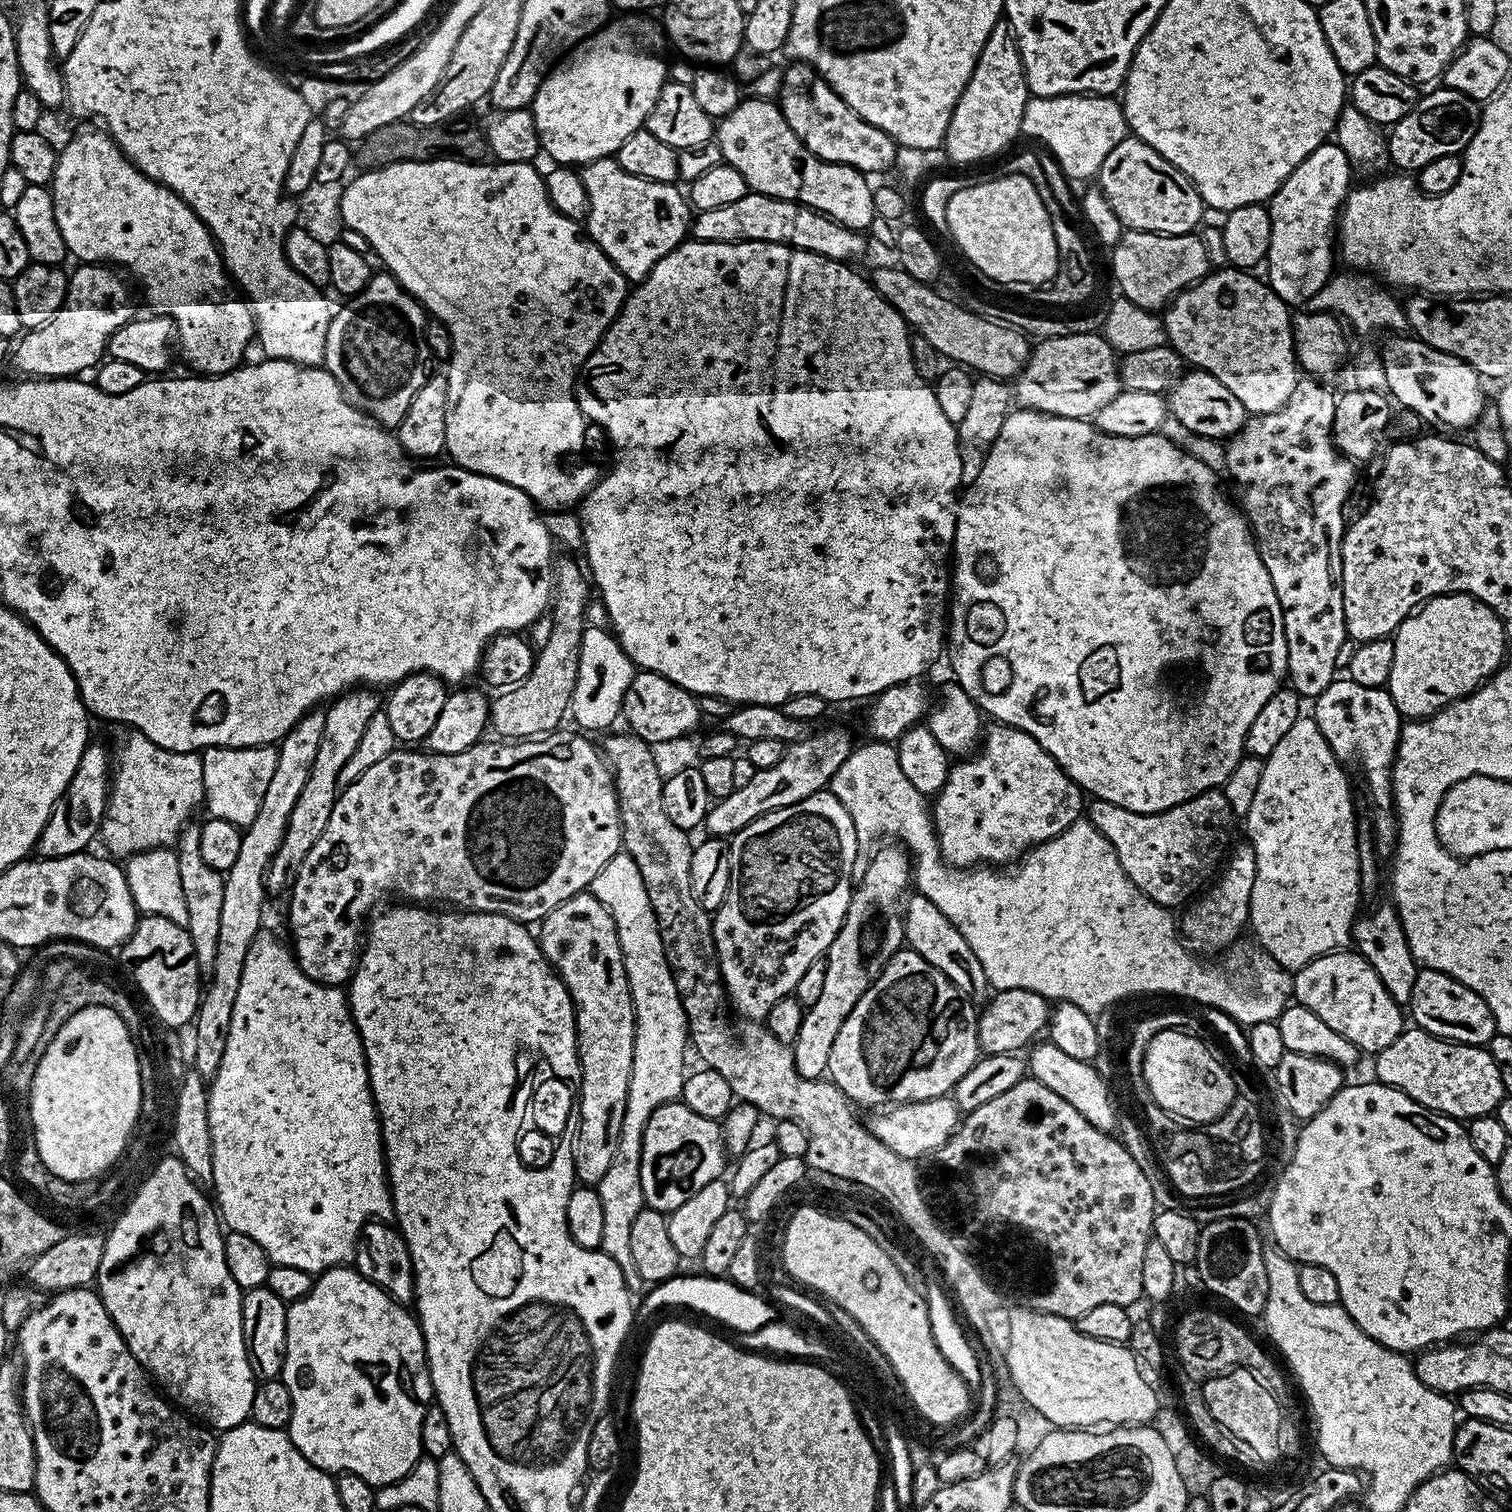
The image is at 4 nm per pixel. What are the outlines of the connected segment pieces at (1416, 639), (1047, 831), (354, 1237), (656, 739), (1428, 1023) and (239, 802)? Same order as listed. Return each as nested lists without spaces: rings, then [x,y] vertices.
[[[1451,592],[1449,596],[1436,596],[1434,599],[1420,605],[1419,609],[1413,612],[1411,616],[1407,616],[1396,627],[1395,633],[1391,637],[1394,642],[1394,666],[1390,666],[1390,678],[1386,685],[1390,698],[1394,698],[1394,702],[1398,706],[1401,717],[1423,720],[1424,717],[1432,716],[1438,710],[1442,710],[1447,704],[1452,704],[1455,700],[1461,700],[1463,696],[1468,696],[1476,691],[1484,681],[1495,674],[1506,659],[1506,653],[1504,653],[1504,627],[1506,627],[1505,621],[1490,606],[1486,606],[1481,600],[1475,600],[1474,597],[1461,592]]]
[[[999,722],[989,725],[982,736],[984,749],[949,767],[948,781],[931,805],[940,854],[956,870],[1019,861],[1036,845],[1066,831],[1086,808],[1080,785],[1069,780],[1060,763],[1030,734]]]
[[[262,930],[254,938],[254,942],[250,942],[250,954],[246,954],[246,966],[242,966],[242,982],[238,982],[238,998],[234,998],[234,1014],[230,1018],[230,1034],[226,1038],[226,1054],[222,1054],[222,1066],[218,1066],[208,1089],[208,1117],[210,1118],[210,1130],[212,1131],[212,1161],[214,1162],[211,1187],[216,1188],[214,1204],[218,1209],[219,1219],[231,1231],[246,1234],[246,1238],[254,1238],[254,1242],[258,1242],[258,1246],[262,1246],[262,1250],[266,1250],[266,1254],[273,1264],[295,1266],[298,1270],[306,1270],[313,1274],[325,1272],[327,1268],[347,1265],[355,1257],[356,1244],[359,1242],[360,1232],[363,1230],[364,1224],[368,1221],[388,1222],[393,1219],[392,1190],[388,1187],[388,1165],[384,1162],[384,1139],[380,1133],[380,1116],[376,1112],[376,1103],[372,1097],[372,1087],[368,1077],[368,1063],[362,1046],[362,1038],[358,1034],[355,1022],[352,1021],[352,1012],[348,1009],[348,997],[345,989],[331,984],[319,984],[310,978],[306,978],[306,974],[302,974],[302,970],[296,965],[296,957],[292,955],[289,945],[285,941],[283,944],[274,933],[268,932],[268,930]]]
[[[637,671],[624,695],[622,709],[623,723],[628,723],[631,735],[642,738],[647,744],[659,746],[692,732],[702,723],[702,717],[696,705],[696,696],[682,686],[667,680],[657,672]]]
[[[1421,967],[1417,971],[1414,978],[1414,994],[1412,995],[1410,1011],[1412,1011],[1412,1016],[1410,1012],[1410,1020],[1415,1027],[1426,1030],[1435,1036],[1440,1036],[1443,1040],[1452,1040],[1455,1044],[1487,1046],[1498,1035],[1496,1019],[1490,1006],[1486,1006],[1484,999],[1478,994],[1474,994],[1474,990],[1470,990],[1470,986],[1462,986],[1462,982],[1458,982],[1433,968]]]
[[[260,745],[258,747],[208,747],[201,753],[203,758],[203,788],[205,807],[213,819],[230,822],[245,828],[254,822],[261,805],[262,797],[274,778],[277,765],[277,747]]]

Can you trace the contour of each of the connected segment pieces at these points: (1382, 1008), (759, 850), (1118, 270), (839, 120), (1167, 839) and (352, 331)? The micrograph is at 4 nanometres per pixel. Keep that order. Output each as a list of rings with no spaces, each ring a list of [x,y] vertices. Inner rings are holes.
[[[1348,951],[1327,952],[1324,956],[1314,958],[1306,966],[1295,969],[1292,977],[1292,996],[1295,1003],[1306,1006],[1306,1010],[1314,1010],[1314,1014],[1318,1014],[1318,1018],[1322,1018],[1322,1022],[1326,1022],[1326,1026],[1330,1026],[1330,1030],[1338,1030],[1338,1034],[1342,1034],[1342,1038],[1350,1038],[1350,1042],[1354,1042],[1354,1046],[1359,1048],[1361,1053],[1375,1054],[1386,1050],[1386,1046],[1390,1046],[1390,1042],[1394,1042],[1394,1038],[1403,1034],[1406,1027],[1406,1016],[1405,1013],[1404,1016],[1400,1013],[1403,1012],[1401,1005],[1394,1002],[1394,998],[1388,993],[1386,986],[1382,986],[1382,978],[1378,978],[1378,974],[1374,974],[1370,962],[1366,962],[1359,951]]]
[[[825,790],[816,792],[810,798],[802,798],[802,802],[794,802],[794,806],[767,812],[762,818],[738,830],[735,836],[731,837],[730,844],[733,849],[740,848],[740,856],[738,852],[738,859],[730,870],[730,886],[726,890],[726,898],[712,916],[712,938],[716,943],[716,959],[720,962],[720,979],[724,982],[724,991],[734,1012],[736,1007],[737,1014],[745,1016],[748,1020],[764,1020],[783,996],[791,997],[795,993],[798,978],[806,974],[810,962],[821,959],[827,953],[846,918],[846,910],[850,906],[854,887],[851,882],[851,866],[857,849],[854,824],[851,822],[850,814],[843,808],[842,802],[833,796],[831,791]]]
[[[1125,231],[1120,240],[1111,249],[1112,252],[1112,276],[1116,284],[1121,288],[1123,299],[1134,302],[1138,306],[1149,310],[1160,310],[1171,301],[1173,296],[1189,288],[1197,280],[1204,279],[1210,271],[1210,265],[1206,258],[1206,246],[1200,241],[1199,235],[1163,236],[1157,232],[1133,232]]]
[[[792,62],[789,65],[789,68],[784,68],[782,72],[783,80],[780,83],[778,103],[790,130],[794,130],[797,138],[819,160],[824,160],[827,164],[845,164],[865,174],[884,172],[888,167],[892,168],[896,164],[898,145],[890,134],[878,130],[878,126],[870,126],[870,122],[866,122],[858,113],[850,110],[850,106],[842,102],[842,98],[818,75],[815,68],[803,62]]]
[[[1220,790],[1203,792],[1161,812],[1135,812],[1122,806],[1114,806],[1105,800],[1093,799],[1087,805],[1086,816],[1106,838],[1106,842],[1114,846],[1114,854],[1118,854],[1118,862],[1122,870],[1126,870],[1130,882],[1134,882],[1134,886],[1138,886],[1142,894],[1146,894],[1156,904],[1161,904],[1169,910],[1176,910],[1183,900],[1191,901],[1197,895],[1196,888],[1203,889],[1213,879],[1214,873],[1221,867],[1229,851],[1228,839],[1232,836],[1234,823],[1230,802],[1226,802],[1224,793]]]
[[[391,274],[373,275],[362,291],[351,297],[344,309],[337,311],[330,322],[330,330],[326,330],[326,354],[323,367],[338,382],[342,394],[358,410],[376,419],[377,424],[392,430],[406,418],[414,396],[422,390],[433,371],[433,352],[428,348],[425,329],[429,317],[424,307]]]

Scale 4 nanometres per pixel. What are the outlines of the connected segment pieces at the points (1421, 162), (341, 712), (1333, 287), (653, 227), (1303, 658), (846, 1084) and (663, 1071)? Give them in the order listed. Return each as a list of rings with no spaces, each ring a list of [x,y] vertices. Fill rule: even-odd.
[[[1436,87],[1428,90],[1433,92],[1425,96],[1423,93],[1417,99],[1414,110],[1410,110],[1410,114],[1406,114],[1406,118],[1397,124],[1391,125],[1387,133],[1388,160],[1396,163],[1400,167],[1397,169],[1405,173],[1419,172],[1422,166],[1426,166],[1426,162],[1434,162],[1434,158],[1460,156],[1470,146],[1480,125],[1482,108],[1477,101],[1453,88]]]
[[[356,686],[341,692],[327,705],[329,708],[324,712],[326,726],[322,726],[322,742],[318,742],[314,766],[310,766],[310,775],[306,777],[306,786],[302,786],[302,794],[298,794],[298,802],[294,802],[294,810],[290,810],[286,832],[264,876],[264,886],[269,893],[284,894],[289,891],[298,874],[298,866],[302,866],[302,858],[306,858],[310,846],[318,842],[322,830],[326,830],[326,822],[330,822],[330,810],[334,810],[334,802],[341,787],[338,774],[350,758],[350,754],[354,754],[354,746],[358,746],[358,738],[362,738],[366,722],[370,722],[372,715],[381,711],[381,697],[379,700],[372,692],[375,691],[371,687]]]
[[[1344,270],[1341,276],[1340,273],[1333,275],[1332,279],[1326,282],[1326,286],[1322,286],[1322,290],[1318,290],[1318,294],[1314,294],[1310,301],[1315,311],[1332,313],[1345,325],[1352,324],[1357,338],[1368,343],[1361,346],[1360,353],[1356,356],[1354,384],[1362,390],[1384,392],[1387,389],[1386,370],[1377,345],[1381,343],[1385,334],[1404,334],[1409,331],[1407,311],[1391,294],[1393,295],[1383,283],[1377,282],[1371,275],[1361,274],[1356,270]],[[1372,344],[1376,344],[1376,348]]]
[[[612,156],[591,160],[579,173],[588,195],[586,235],[610,258],[625,280],[646,279],[657,262],[689,239],[694,212],[676,184],[638,178],[638,174],[622,170]]]
[[[1304,378],[1299,381],[1290,396],[1278,410],[1270,414],[1256,414],[1244,421],[1244,427],[1231,437],[1226,444],[1226,462],[1228,463],[1227,475],[1232,475],[1234,483],[1240,487],[1240,500],[1242,511],[1251,527],[1256,548],[1260,552],[1262,562],[1270,574],[1270,582],[1274,582],[1274,594],[1278,594],[1278,602],[1284,619],[1284,633],[1286,634],[1286,650],[1288,651],[1287,683],[1292,691],[1297,692],[1301,698],[1315,698],[1330,686],[1330,682],[1337,679],[1336,663],[1340,660],[1340,651],[1346,645],[1346,633],[1344,631],[1344,607],[1342,606],[1342,542],[1346,531],[1346,519],[1344,520],[1344,507],[1348,504],[1348,495],[1352,492],[1352,483],[1356,480],[1357,465],[1341,454],[1334,439],[1334,418],[1336,414],[1337,393],[1327,388],[1328,384],[1316,378]]]
[[[908,946],[901,947],[888,959],[866,994],[858,998],[846,1022],[842,1022],[842,1030],[838,1030],[834,1046],[830,1046],[827,1075],[831,1083],[856,1106],[895,1106],[948,1096],[962,1074],[966,1074],[982,1055],[976,1026],[977,1009],[972,1009],[962,997],[961,990],[942,970],[924,961]]]
[[[621,850],[617,852],[614,858],[610,858],[606,862],[606,866],[602,866],[602,870],[598,870],[598,874],[594,874],[594,882],[590,889],[592,896],[598,898],[598,902],[602,902],[602,906],[606,906],[606,910],[610,914],[610,918],[614,918],[614,926],[618,934],[618,942],[622,950],[622,958],[626,966],[626,974],[628,975],[628,985],[630,986],[630,994],[632,995],[632,1005],[634,1006],[634,1014],[636,1015],[636,1033],[634,1034],[634,1066],[630,1074],[630,1090],[626,1094],[626,1114],[622,1114],[622,1134],[618,1134],[618,1150],[614,1150],[614,1158],[607,1168],[606,1174],[602,1177],[602,1182],[595,1185],[595,1190],[602,1198],[602,1242],[600,1248],[610,1258],[614,1258],[614,1263],[618,1265],[618,1270],[622,1270],[622,1278],[626,1282],[629,1292],[639,1293],[640,1287],[645,1287],[646,1282],[638,1274],[638,1270],[634,1267],[634,1257],[630,1251],[630,1229],[634,1222],[634,1218],[638,1218],[638,1214],[646,1207],[644,1203],[644,1195],[642,1194],[642,1182],[640,1181],[640,1171],[642,1170],[642,1134],[646,1130],[646,1122],[650,1122],[650,1114],[654,1114],[654,1110],[658,1110],[658,1106],[663,1104],[671,1104],[679,1101],[684,1095],[684,1078],[686,1075],[686,1067],[684,1068],[684,1051],[689,1051],[690,1041],[688,1038],[688,1023],[686,1022],[686,1010],[682,1010],[682,998],[678,994],[678,986],[674,982],[674,974],[670,970],[670,966],[666,962],[666,950],[662,946],[662,934],[658,934],[658,922],[654,918],[654,906],[650,906],[650,894],[646,894],[646,882],[642,882],[642,873],[638,870],[638,862],[634,862],[634,858],[630,858],[628,853]]]

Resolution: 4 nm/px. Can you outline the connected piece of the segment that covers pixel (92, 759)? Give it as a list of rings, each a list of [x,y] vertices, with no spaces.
[[[96,742],[89,743],[82,758],[78,762],[78,770],[74,770],[74,778],[66,786],[66,790],[58,798],[46,826],[42,826],[40,837],[36,839],[35,851],[43,859],[66,858],[70,854],[78,854],[89,847],[88,843],[100,835],[100,824],[104,821],[104,812],[108,809],[108,793],[110,791],[110,752]]]

